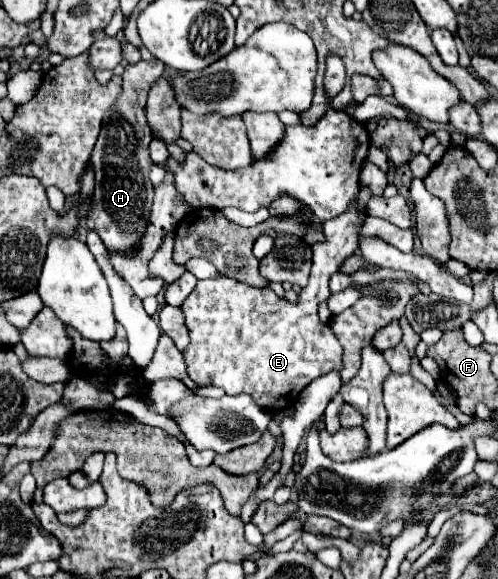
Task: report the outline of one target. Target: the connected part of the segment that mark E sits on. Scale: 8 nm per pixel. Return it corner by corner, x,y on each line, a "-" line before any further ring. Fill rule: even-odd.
360,185
356,201
344,211
342,215
324,221
324,241
312,245
314,263
310,271
310,281
302,289
298,303
290,303
282,297
276,297
276,293
270,287
256,289
246,283
240,283
232,277
226,277
218,273
214,279
202,279
198,281
196,289
188,295
188,299
182,303
182,311
186,315
186,327
190,331
190,345
184,349
184,361
188,367
188,375
194,383
200,387
222,387
228,395
240,395
248,393
260,407
268,411
286,411
296,401
298,393
316,377
326,375
332,369
342,369
342,345
338,343
332,329
320,321
318,317
318,303
326,301
330,297
328,291
328,279
332,273
336,273
342,263
354,253
360,239
360,227
362,219
366,217
366,203
370,201
372,191
368,185

